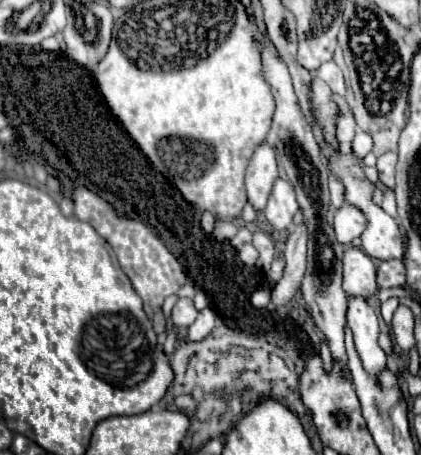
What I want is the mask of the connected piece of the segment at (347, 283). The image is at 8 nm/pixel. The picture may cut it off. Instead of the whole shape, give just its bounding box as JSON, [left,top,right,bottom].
[343,249,377,299]

